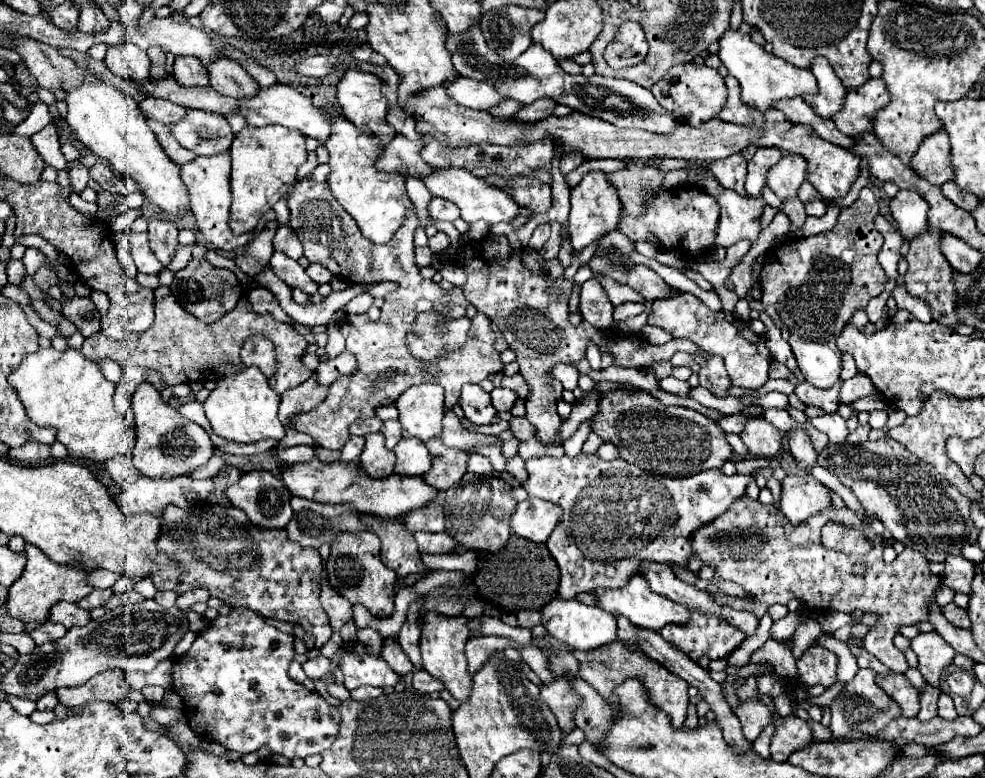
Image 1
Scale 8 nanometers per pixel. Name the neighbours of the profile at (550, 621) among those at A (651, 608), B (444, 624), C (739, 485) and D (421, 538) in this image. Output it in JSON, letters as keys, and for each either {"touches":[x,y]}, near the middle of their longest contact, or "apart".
{"A":{"touches":[605,611]},"B":"apart","C":{"touches":[566,598]},"D":"apart"}

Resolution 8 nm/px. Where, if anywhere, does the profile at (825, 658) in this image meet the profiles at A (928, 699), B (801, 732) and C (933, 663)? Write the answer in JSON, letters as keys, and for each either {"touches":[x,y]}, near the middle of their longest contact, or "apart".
{"A":"apart","B":"apart","C":"apart"}

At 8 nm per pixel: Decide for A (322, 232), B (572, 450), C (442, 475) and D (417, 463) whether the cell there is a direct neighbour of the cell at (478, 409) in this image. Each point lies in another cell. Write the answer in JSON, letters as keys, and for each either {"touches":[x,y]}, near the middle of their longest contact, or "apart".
{"A":{"touches":[462,388]},"B":"apart","C":"apart","D":"apart"}

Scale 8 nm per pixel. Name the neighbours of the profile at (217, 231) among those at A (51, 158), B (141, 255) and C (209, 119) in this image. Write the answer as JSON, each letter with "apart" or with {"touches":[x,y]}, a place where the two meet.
{"A":"apart","B":"apart","C":{"touches":[212,154]}}

